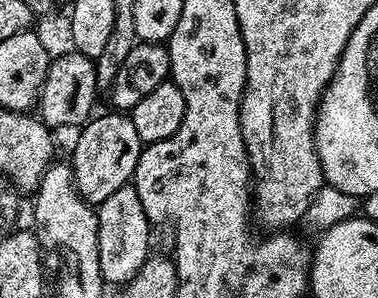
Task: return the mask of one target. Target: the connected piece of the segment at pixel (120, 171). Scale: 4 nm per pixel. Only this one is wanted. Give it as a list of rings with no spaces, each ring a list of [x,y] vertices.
[[[115,110],[108,113],[108,116],[96,115],[88,119],[78,129],[79,137],[76,138],[75,149],[69,157],[75,188],[81,198],[92,206],[98,206],[109,194],[114,194],[119,188],[132,183],[137,162],[145,147],[143,140],[137,138],[137,129],[133,126],[130,115],[120,114]]]

